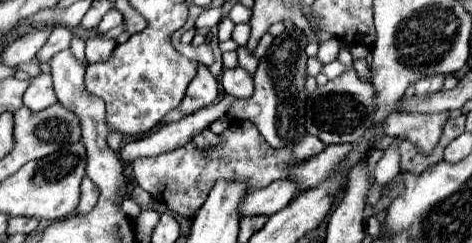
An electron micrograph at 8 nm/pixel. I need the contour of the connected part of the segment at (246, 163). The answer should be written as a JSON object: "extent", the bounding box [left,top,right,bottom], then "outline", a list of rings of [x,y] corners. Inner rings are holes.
{"extent":[131,121,325,217],"outline":[[[233,121],[229,129],[221,133],[221,137],[225,141],[217,149],[211,149],[211,151],[197,151],[193,143],[187,143],[179,149],[173,149],[173,151],[155,155],[155,157],[135,159],[131,163],[133,177],[145,191],[151,193],[153,199],[165,203],[167,209],[183,217],[193,217],[197,209],[205,203],[207,193],[217,179],[233,179],[233,177],[245,179],[249,181],[251,191],[255,191],[255,189],[269,185],[275,179],[289,177],[291,165],[307,161],[325,149],[325,145],[313,135],[307,135],[295,147],[273,149],[255,129],[255,125],[249,121]]]}

